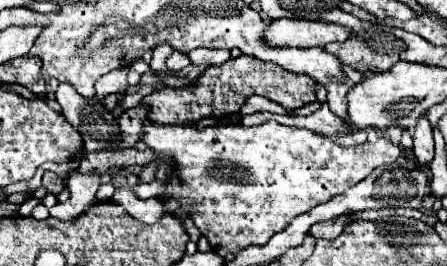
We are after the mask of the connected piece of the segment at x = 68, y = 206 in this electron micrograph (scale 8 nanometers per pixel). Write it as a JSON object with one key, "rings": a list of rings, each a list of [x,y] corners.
{"rings":[[[74,172],[68,178],[68,188],[72,192],[70,200],[64,204],[56,204],[50,208],[50,216],[58,220],[74,220],[80,216],[86,208],[90,208],[96,202],[96,190],[100,186],[100,176],[96,172],[80,174]]]}

